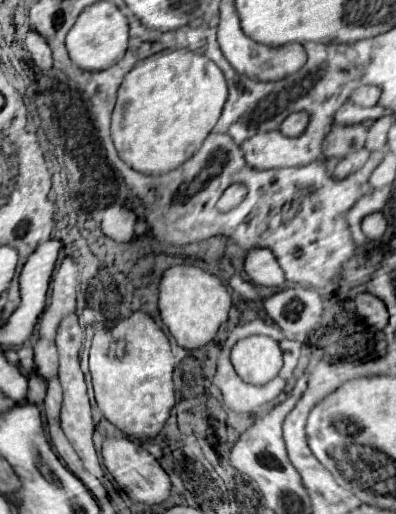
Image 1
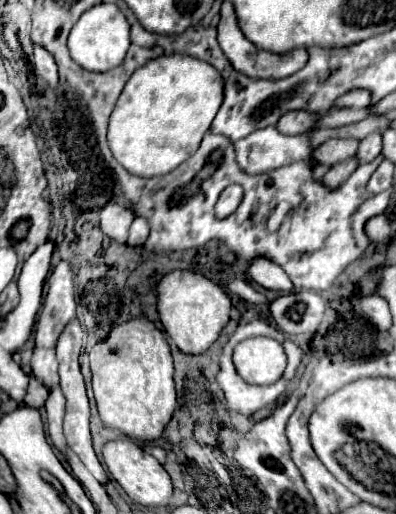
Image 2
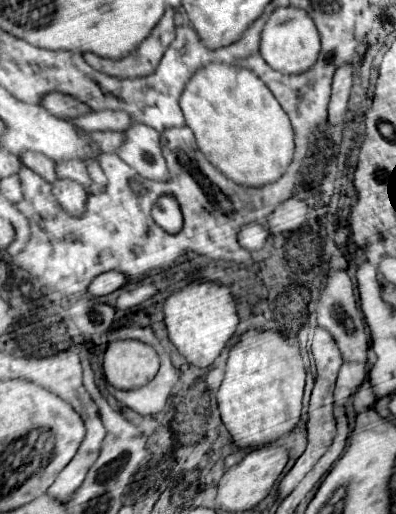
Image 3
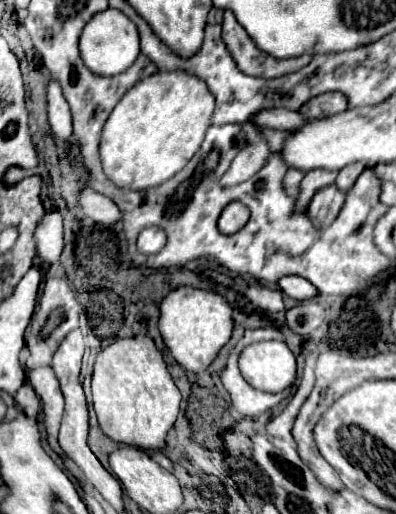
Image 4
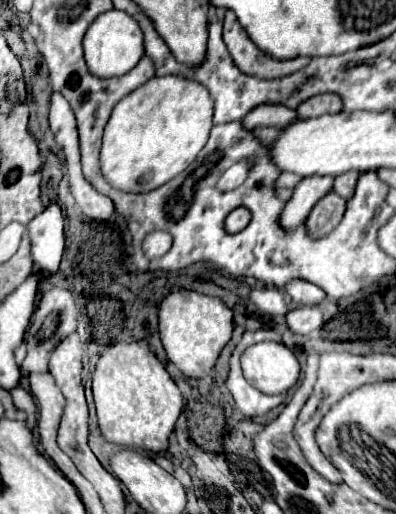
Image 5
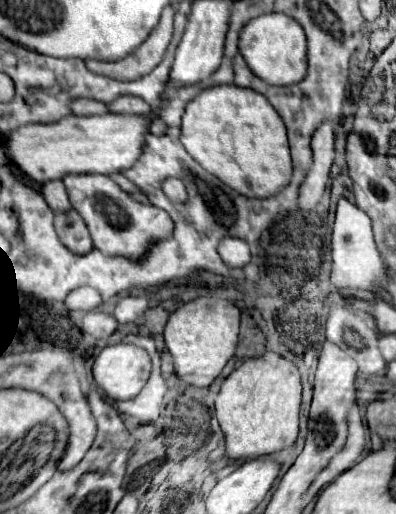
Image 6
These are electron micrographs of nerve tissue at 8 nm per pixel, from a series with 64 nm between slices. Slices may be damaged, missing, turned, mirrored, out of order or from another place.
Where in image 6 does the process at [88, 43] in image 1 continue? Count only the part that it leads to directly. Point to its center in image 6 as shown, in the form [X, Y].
[273, 46]

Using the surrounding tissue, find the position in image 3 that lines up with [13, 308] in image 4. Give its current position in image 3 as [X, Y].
[382, 308]

